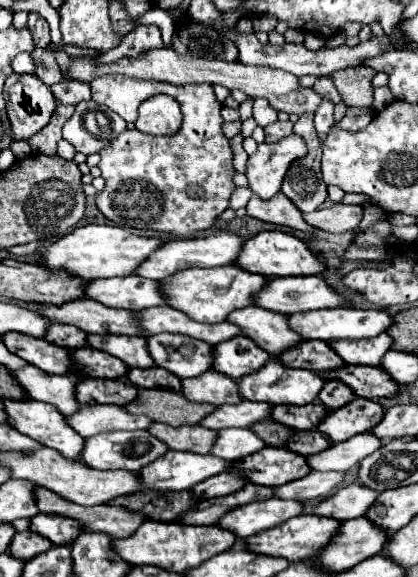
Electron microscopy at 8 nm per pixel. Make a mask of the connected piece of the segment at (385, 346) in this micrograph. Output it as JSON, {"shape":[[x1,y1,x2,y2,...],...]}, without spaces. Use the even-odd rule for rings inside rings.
{"shape":[[383,333,375,339,331,339,327,341,331,349,347,363,347,365,379,365,381,357,391,349,393,339]]}

